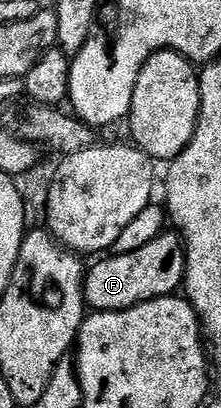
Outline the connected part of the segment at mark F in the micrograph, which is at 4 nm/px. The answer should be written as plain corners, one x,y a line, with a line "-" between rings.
175,232
159,234
157,240
149,240
149,244
145,244
145,248
137,248
137,252
112,253
96,262
99,263
92,270
90,267
83,279
83,301
95,312
128,310
139,302
174,295
183,285
185,252
183,240

